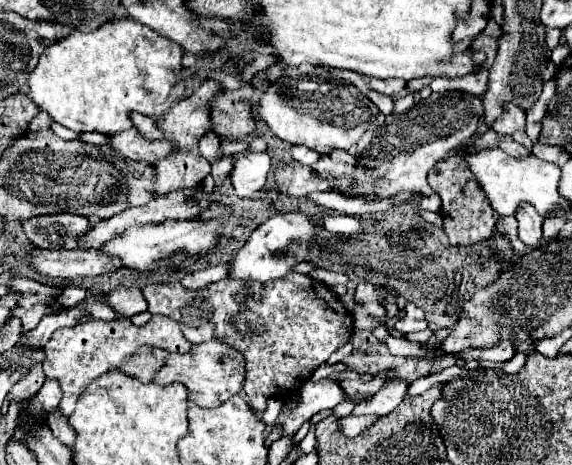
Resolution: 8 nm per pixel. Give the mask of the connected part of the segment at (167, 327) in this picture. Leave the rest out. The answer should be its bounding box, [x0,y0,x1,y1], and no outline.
[44,315,194,417]

